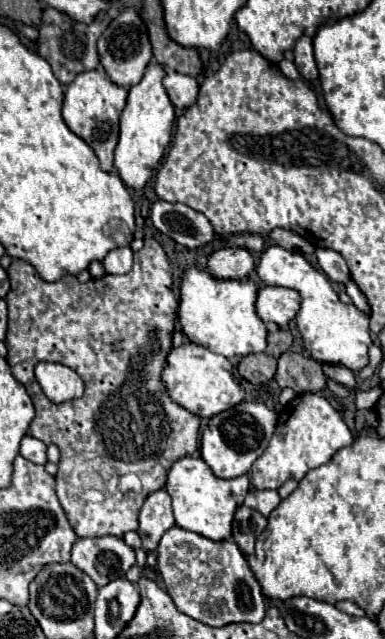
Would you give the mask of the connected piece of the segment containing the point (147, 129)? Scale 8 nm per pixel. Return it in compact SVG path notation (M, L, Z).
M148 64L144 78L128 90L128 102L120 114L120 140L114 152L114 166L122 182L130 188L142 188L152 178L152 170L158 166L172 136L174 106L162 84L164 76L166 72L162 64Z

